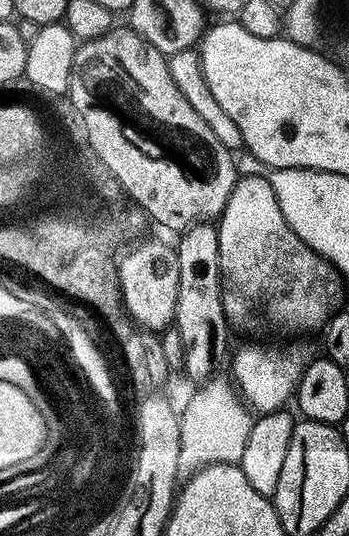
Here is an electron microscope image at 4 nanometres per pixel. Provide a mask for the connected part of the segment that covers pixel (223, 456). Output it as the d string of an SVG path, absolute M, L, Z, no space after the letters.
M208 380L198 387L199 390L187 403L181 406L180 424L180 466L179 473L190 476L197 470L204 470L218 462L238 464L241 452L249 441L253 421L252 411L237 393L230 381L215 382Z

